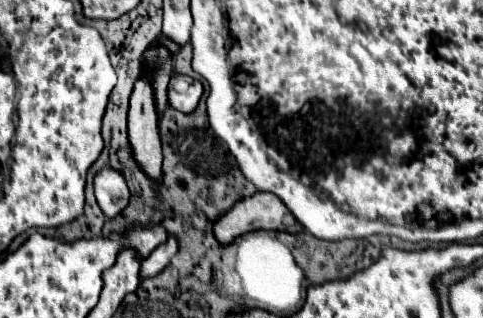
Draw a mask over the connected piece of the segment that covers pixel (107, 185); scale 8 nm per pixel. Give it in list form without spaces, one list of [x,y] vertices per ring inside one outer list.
[[[105,167],[95,177],[95,197],[105,217],[119,215],[129,203],[129,191],[123,175],[119,175],[119,171],[111,171],[111,167]]]

